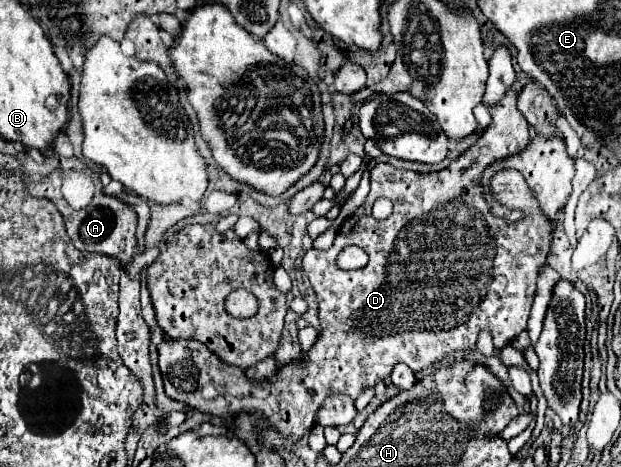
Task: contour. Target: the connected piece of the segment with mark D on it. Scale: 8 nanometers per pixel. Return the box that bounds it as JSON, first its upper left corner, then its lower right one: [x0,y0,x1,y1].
[159,87,551,443]

